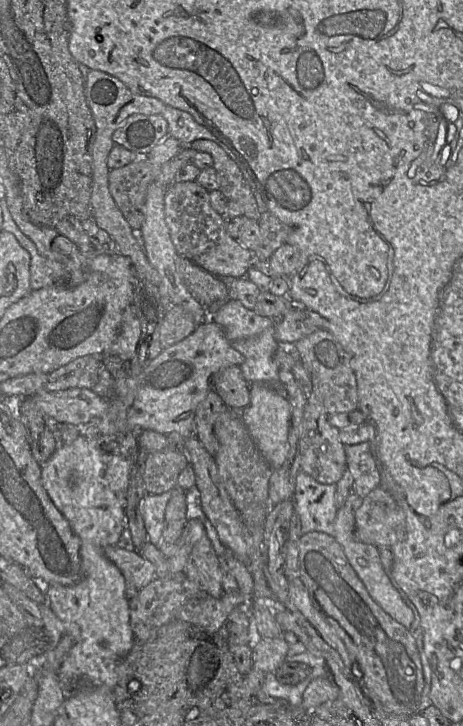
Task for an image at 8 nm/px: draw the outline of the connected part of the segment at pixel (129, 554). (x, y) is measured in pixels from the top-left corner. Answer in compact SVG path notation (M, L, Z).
M128 544L106 546L104 555L121 571L128 600L156 577L155 566Z

